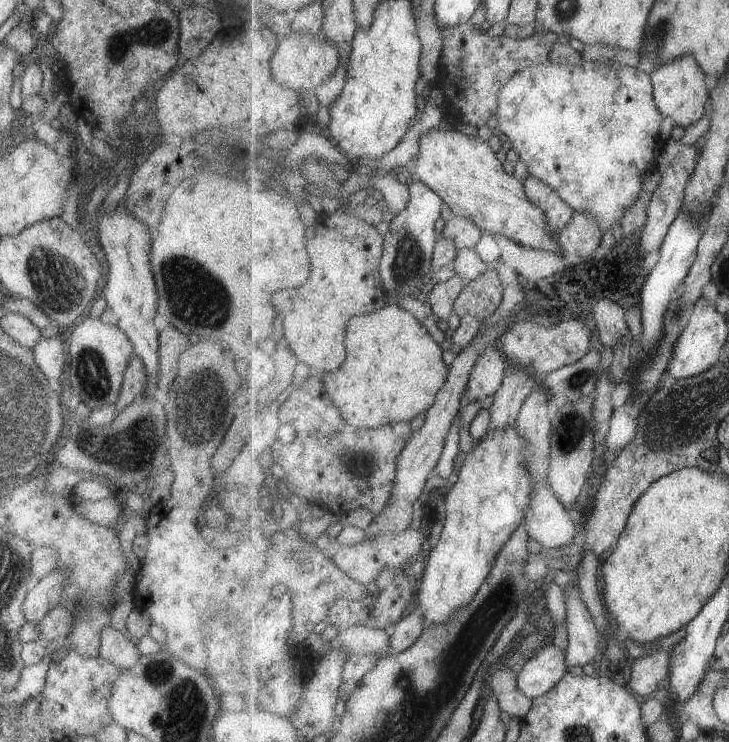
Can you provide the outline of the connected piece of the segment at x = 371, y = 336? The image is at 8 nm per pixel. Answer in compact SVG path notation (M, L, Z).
M395 304L374 313L355 315L348 324L347 362L337 372L323 376L326 390L347 422L360 429L376 429L403 421L409 423L421 412L426 413L435 404L451 368L443 362L443 350L429 330Z

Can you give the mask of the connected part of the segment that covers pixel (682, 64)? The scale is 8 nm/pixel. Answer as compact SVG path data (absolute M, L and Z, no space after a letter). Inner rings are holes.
M683 55L669 61L655 69L651 76L654 82L654 95L658 109L665 118L671 117L676 126L687 128L708 114L711 91L707 88L705 72L699 66L699 61L695 55Z

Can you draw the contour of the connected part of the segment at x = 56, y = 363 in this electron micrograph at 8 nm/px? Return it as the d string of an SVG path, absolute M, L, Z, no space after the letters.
M58 335L48 338L40 337L39 342L32 348L32 354L35 364L45 374L45 378L57 378L61 374L65 360Z

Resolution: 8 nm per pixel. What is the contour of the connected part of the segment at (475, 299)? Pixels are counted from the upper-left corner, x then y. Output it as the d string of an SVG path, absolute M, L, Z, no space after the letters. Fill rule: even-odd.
M492 267L469 282L454 302L454 313L461 318L473 315L480 321L493 314L503 302L503 282L496 272Z

